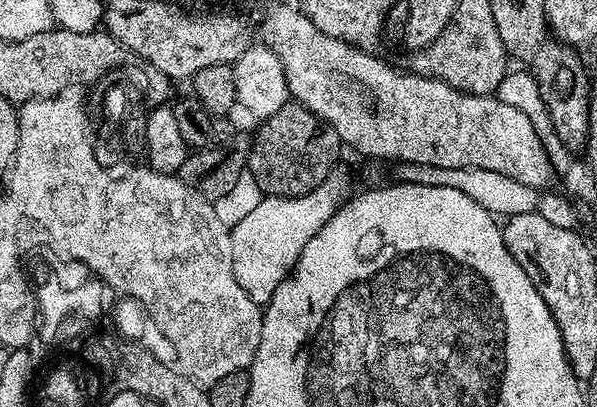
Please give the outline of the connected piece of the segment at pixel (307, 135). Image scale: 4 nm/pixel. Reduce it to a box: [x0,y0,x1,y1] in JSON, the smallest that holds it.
[246,100,344,198]

